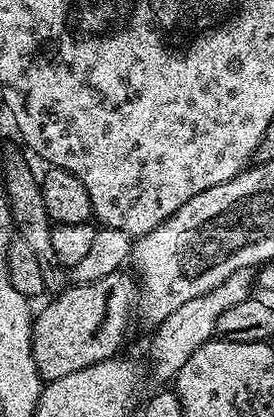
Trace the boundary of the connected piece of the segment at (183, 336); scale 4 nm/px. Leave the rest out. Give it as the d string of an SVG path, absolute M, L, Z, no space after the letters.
M239 269L230 275L230 279L223 281L214 291L202 295L198 299L190 299L178 307L170 315L166 315L164 321L155 326L156 334L152 337L152 346L149 347L148 353L152 356L152 373L160 381L171 382L176 376L176 372L202 347L202 343L213 340L216 333L216 320L222 311L228 311L234 303L242 303L249 300L253 285L254 273L252 269Z

